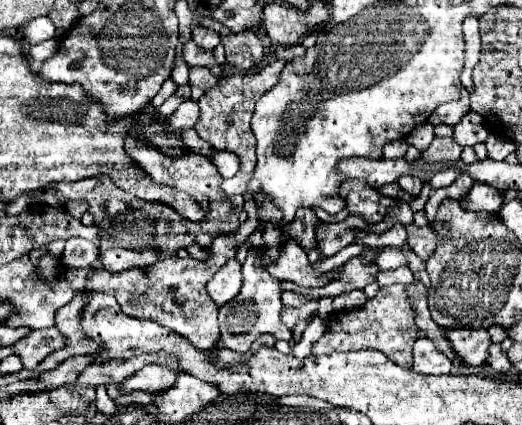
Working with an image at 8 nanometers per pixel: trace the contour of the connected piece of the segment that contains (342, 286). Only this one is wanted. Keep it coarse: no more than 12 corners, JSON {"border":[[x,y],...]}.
{"border":[[358,256],[328,286],[305,288],[282,281],[283,291],[319,300],[364,288],[378,274],[376,264],[364,266]]}

